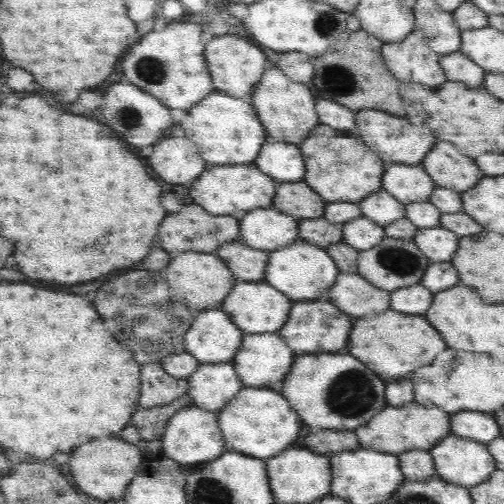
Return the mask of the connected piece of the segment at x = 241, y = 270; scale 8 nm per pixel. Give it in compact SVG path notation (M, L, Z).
M225 243L215 250L215 255L222 259L232 274L240 280L264 280L265 268L271 251L258 250L251 246Z

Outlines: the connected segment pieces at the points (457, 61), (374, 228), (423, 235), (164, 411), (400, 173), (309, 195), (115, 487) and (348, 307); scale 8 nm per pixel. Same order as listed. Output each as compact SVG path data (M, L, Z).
M456 51L441 55L440 66L444 69L446 78L451 82L460 82L471 88L482 87L487 71L478 66L469 56Z
M364 216L355 218L352 222L345 222L340 228L344 236L342 242L360 251L378 246L387 236L383 225L376 224Z
M440 226L419 229L412 240L429 258L430 262L436 263L451 260L456 248L458 248L460 236Z
M184 394L166 406L154 406L148 410L138 410L132 416L132 426L140 434L141 445L151 441L161 441L172 415L178 409L188 406L193 406L192 400L188 394Z
M390 163L383 174L383 189L405 205L426 202L437 187L421 165Z
M303 180L280 182L277 186L272 206L284 214L296 216L296 219L320 218L324 214L326 202Z
M96 438L86 442L70 452L70 462L67 469L69 480L74 480L78 490L100 500L120 501L124 499L127 486L132 478L138 474L143 463L143 449L141 445L124 442L120 438Z
M357 272L340 273L327 294L330 302L350 316L364 316L390 308L391 291L372 286Z

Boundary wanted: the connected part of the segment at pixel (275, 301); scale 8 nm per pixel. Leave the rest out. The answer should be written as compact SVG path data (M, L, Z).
M236 282L234 288L224 298L220 308L231 321L248 334L276 332L288 320L293 300L266 282Z

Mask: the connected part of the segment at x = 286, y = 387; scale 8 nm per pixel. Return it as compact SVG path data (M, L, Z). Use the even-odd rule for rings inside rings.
M304 354L294 360L292 370L284 377L282 394L288 398L290 406L298 412L304 424L310 426L312 432L318 428L354 430L366 424L386 406L384 388L386 384L350 354ZM348 410L360 410L360 412L348 412Z

